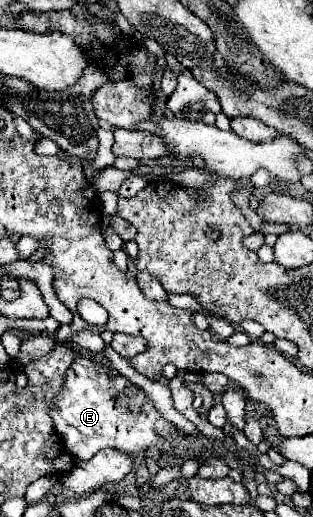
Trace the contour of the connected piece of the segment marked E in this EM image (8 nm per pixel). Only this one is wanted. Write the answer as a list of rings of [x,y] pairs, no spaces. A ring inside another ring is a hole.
[[[74,359],[68,367],[64,373],[64,387],[60,389],[60,395],[56,395],[50,415],[56,431],[68,441],[64,443],[66,451],[82,461],[106,447],[120,449],[132,457],[144,453],[158,459],[160,453],[168,453],[168,449],[180,459],[190,457],[186,437],[154,409],[152,401],[140,387],[132,385],[126,377],[110,375],[90,359]]]

